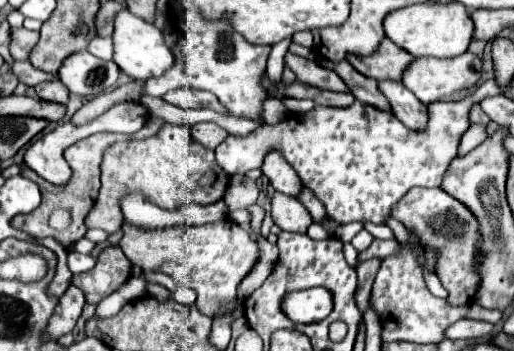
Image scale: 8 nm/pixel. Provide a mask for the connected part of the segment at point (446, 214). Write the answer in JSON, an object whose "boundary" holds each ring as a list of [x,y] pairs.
{"boundary":[[[413,188],[405,194],[405,198],[401,198],[401,202],[397,202],[397,206],[393,206],[391,216],[403,222],[407,228],[413,228],[423,246],[433,246],[437,252],[441,252],[441,258],[437,260],[437,276],[449,292],[447,302],[453,306],[471,304],[481,282],[475,268],[475,244],[479,234],[473,214],[441,188]]]}

